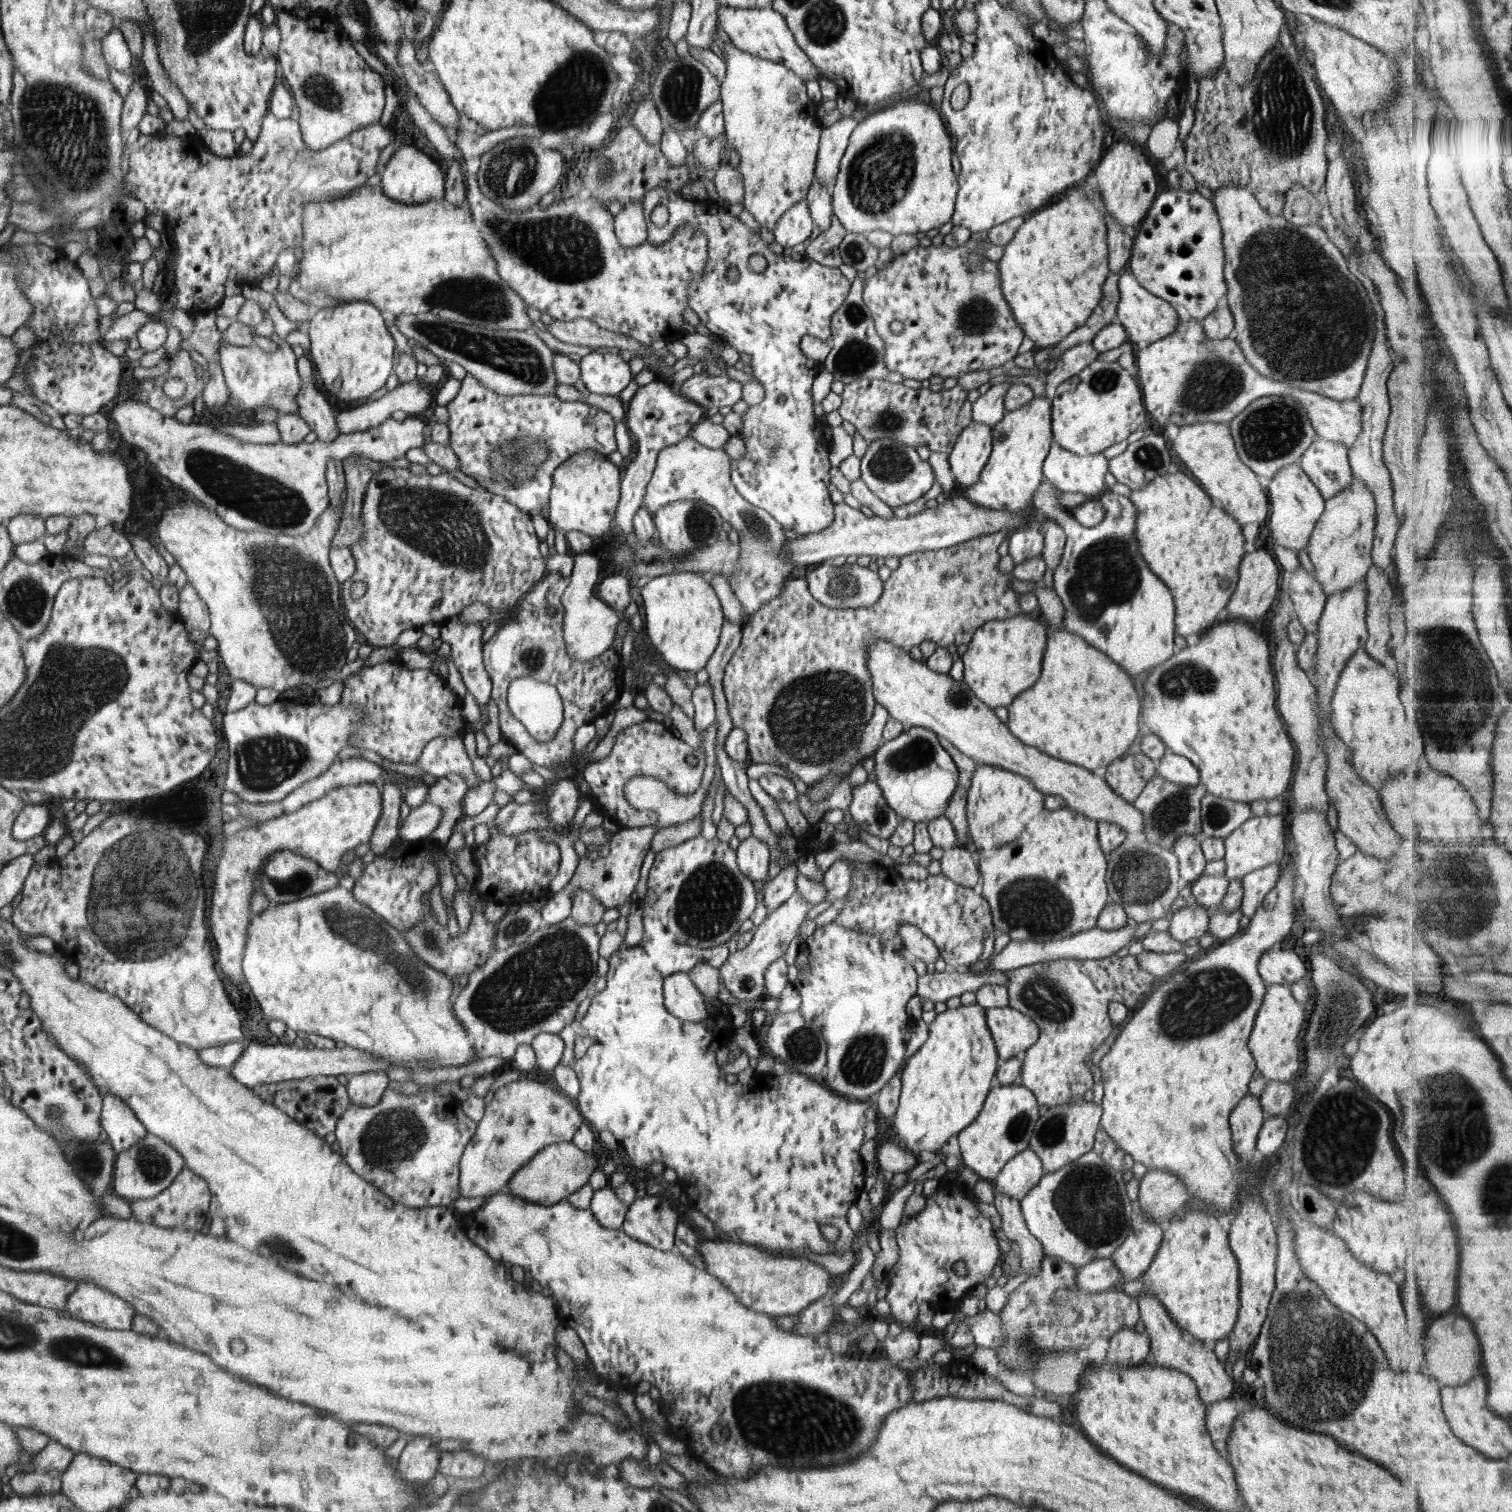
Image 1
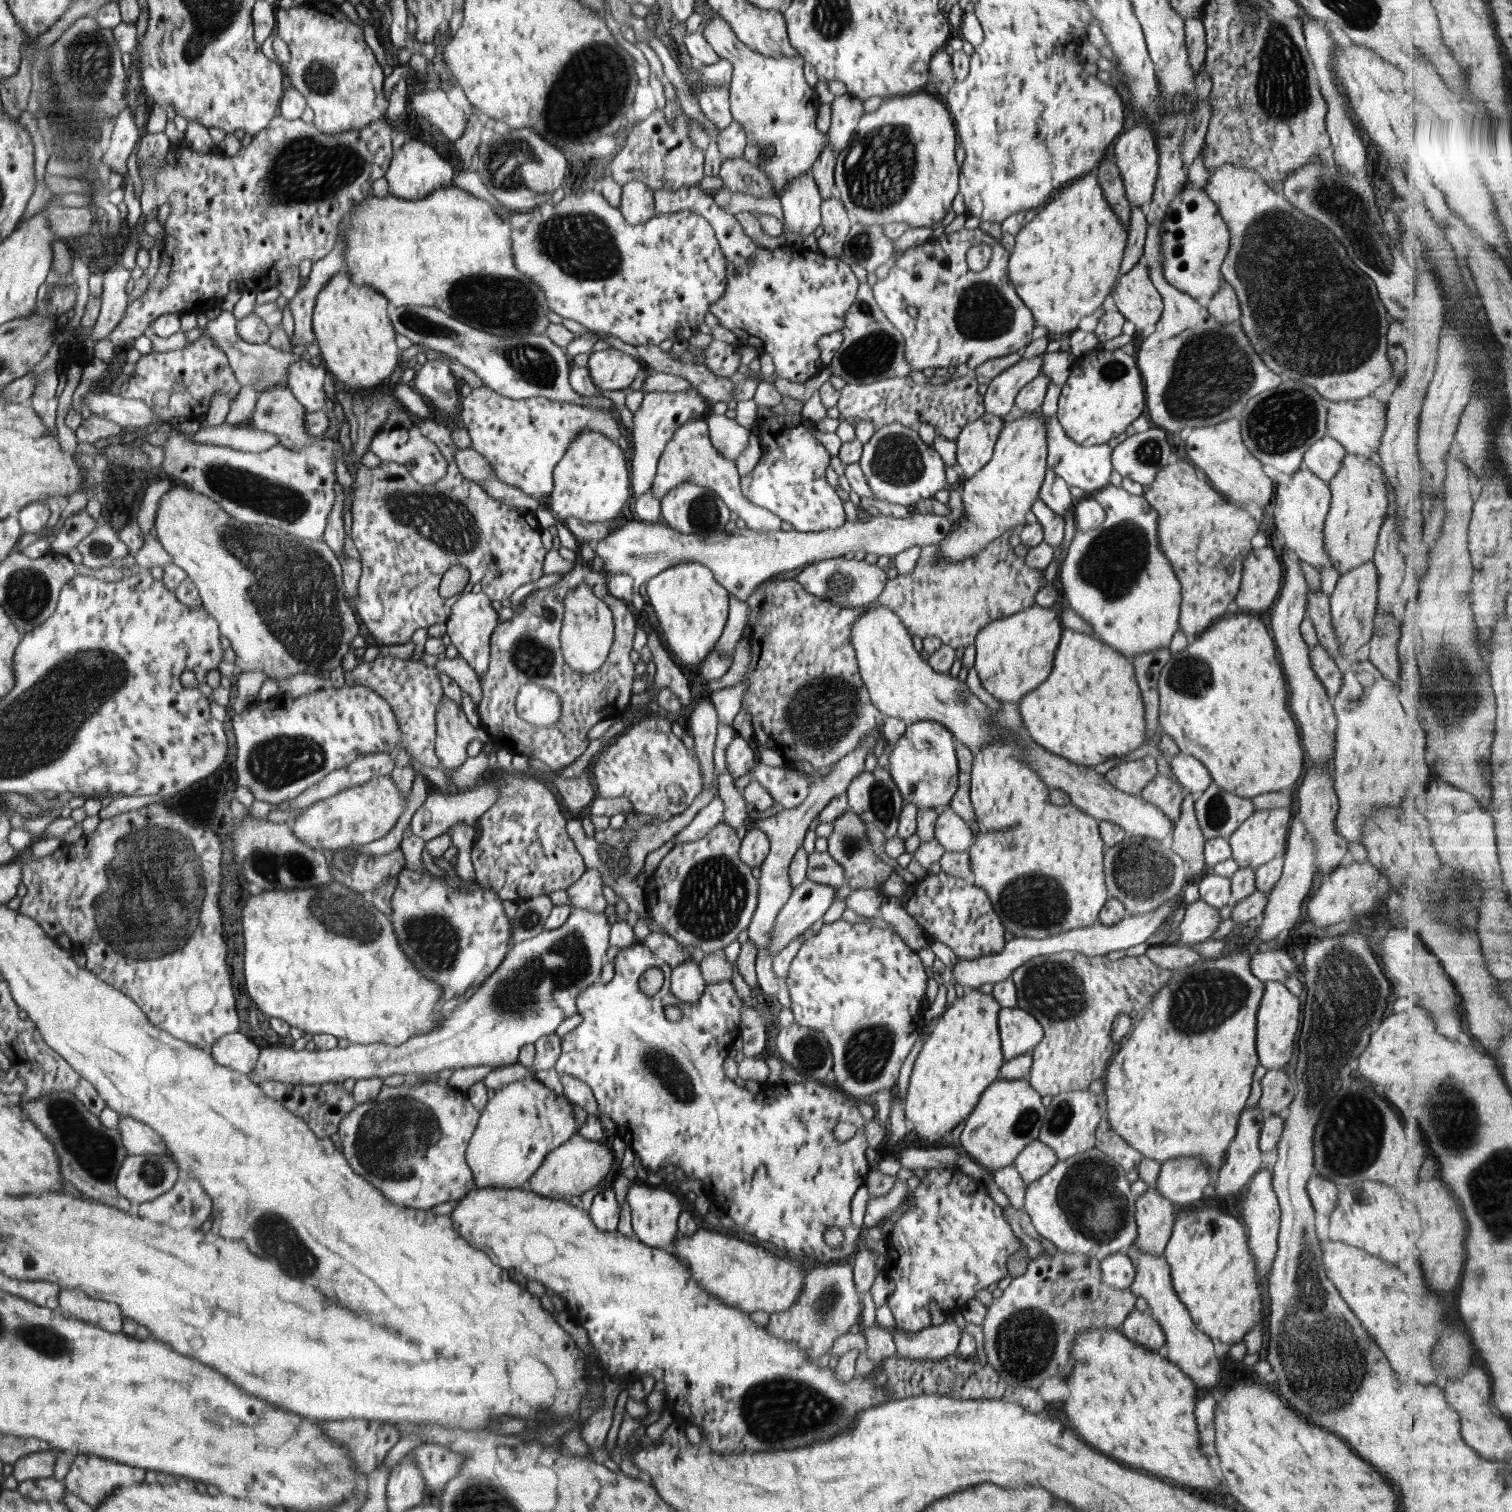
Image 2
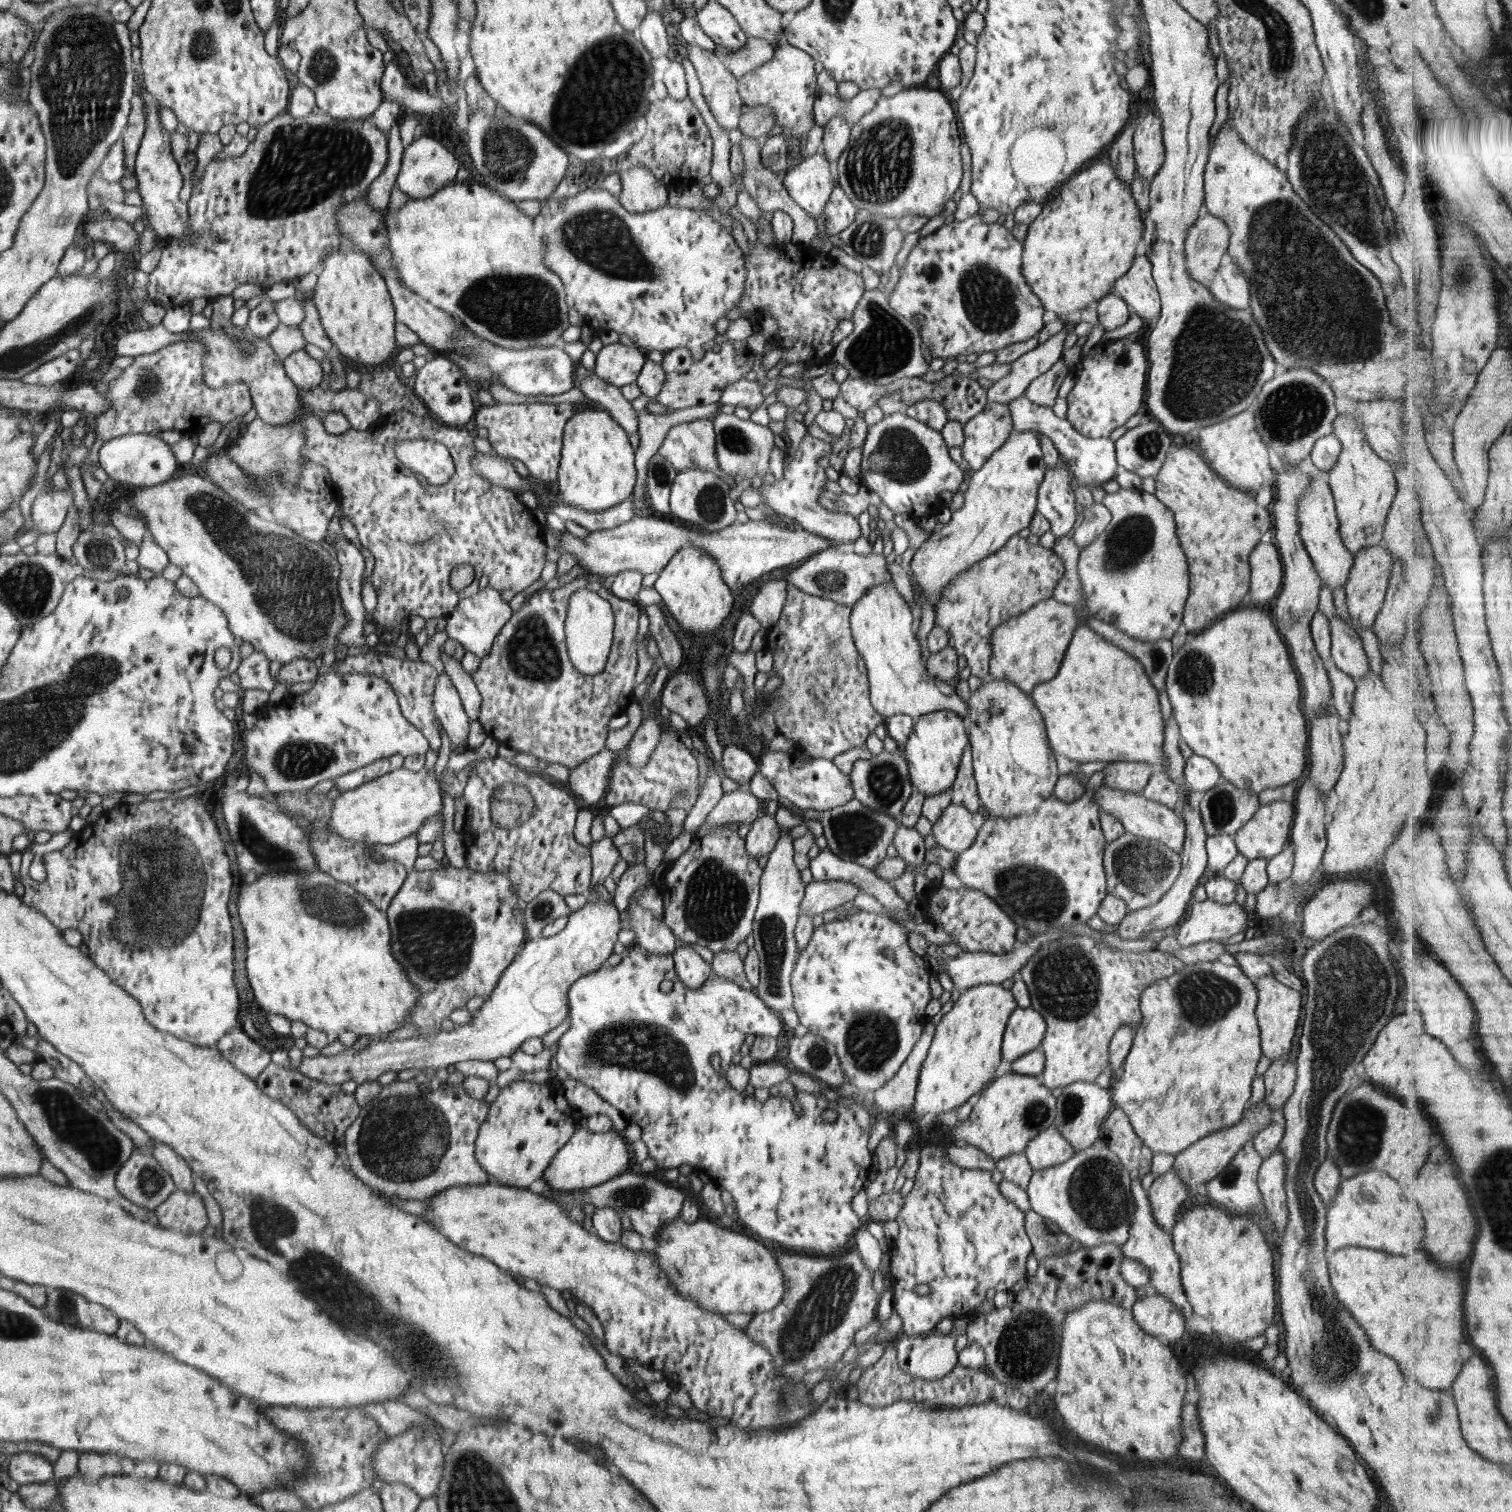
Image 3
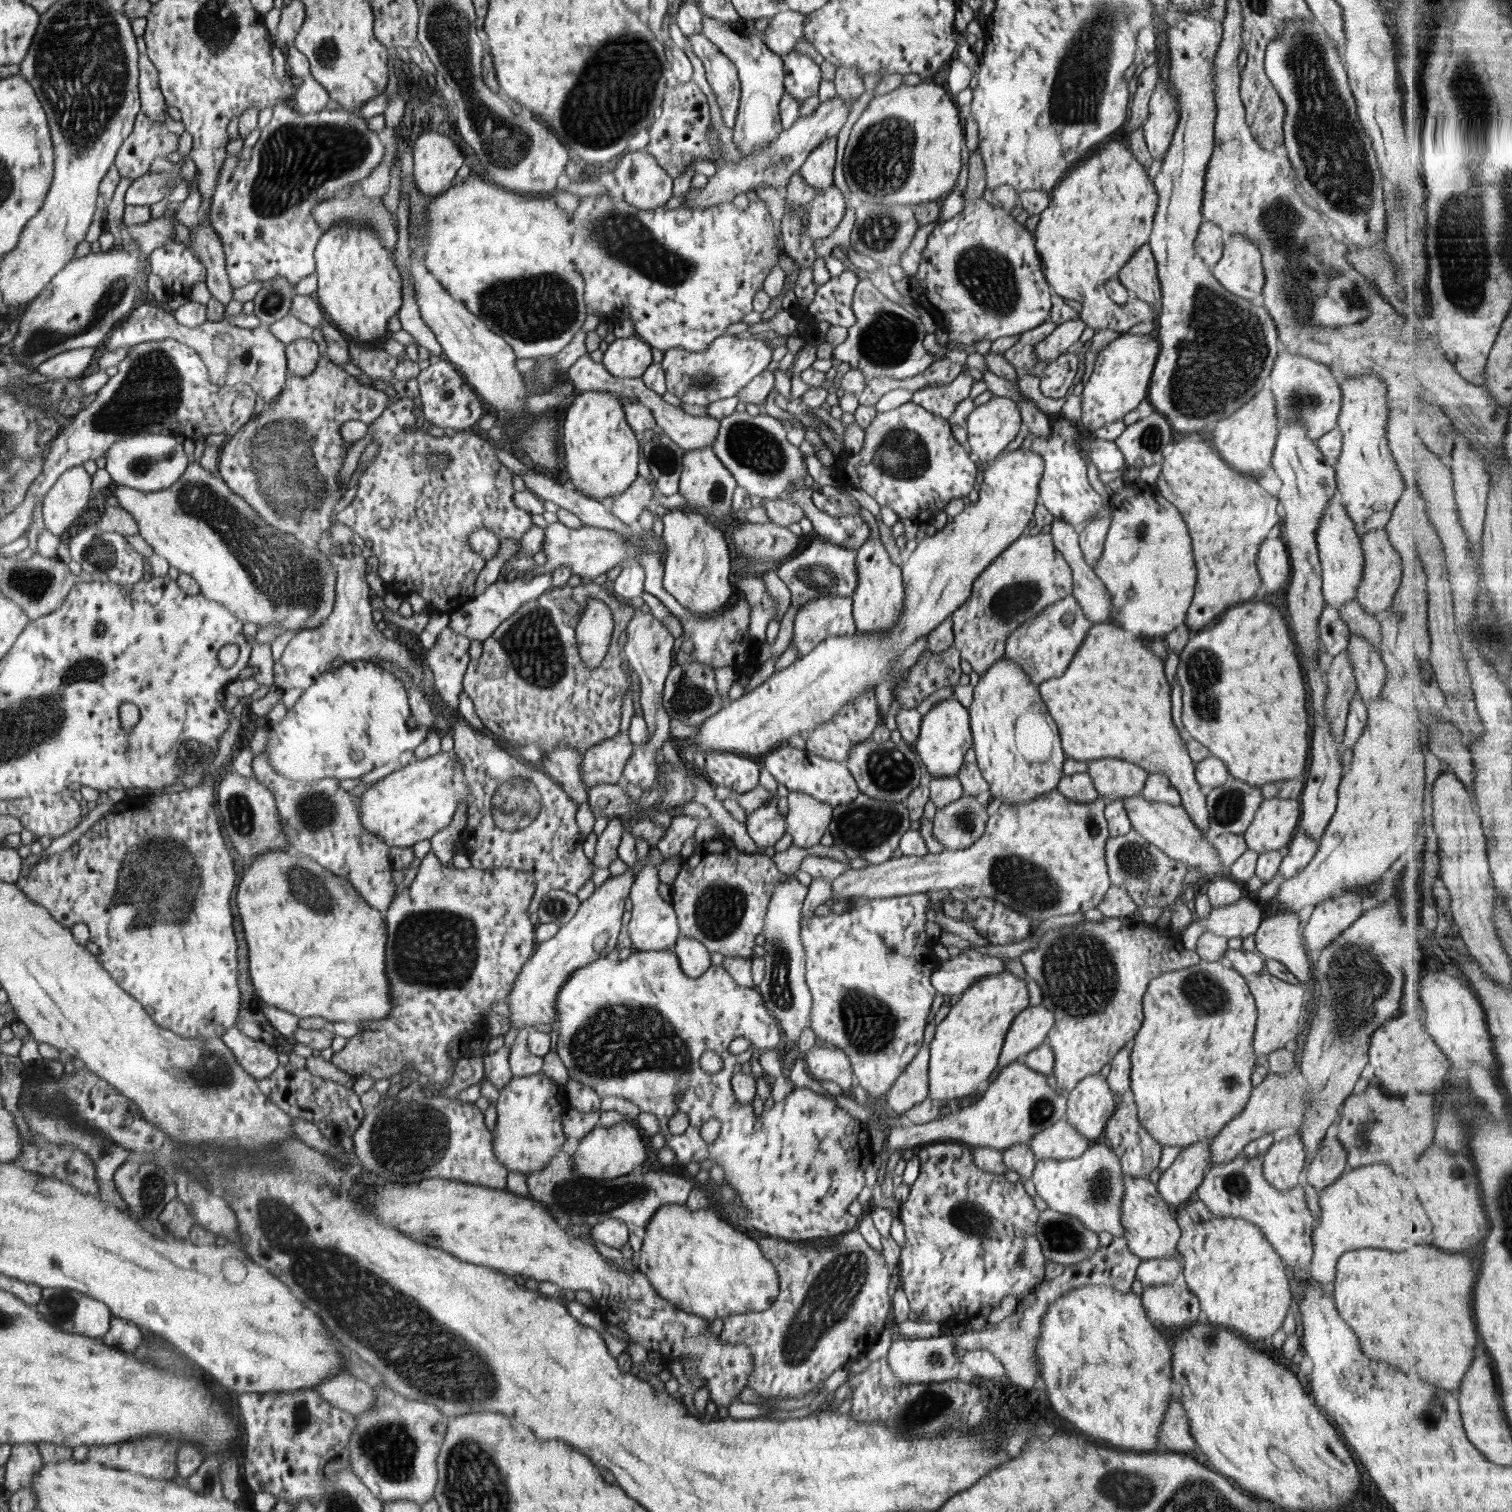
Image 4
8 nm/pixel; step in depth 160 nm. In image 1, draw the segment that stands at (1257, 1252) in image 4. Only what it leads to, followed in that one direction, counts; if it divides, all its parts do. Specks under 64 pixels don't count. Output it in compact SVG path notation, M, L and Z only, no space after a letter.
M1192 1214L1181 1219L1174 1217L1165 1222L1164 1236L1160 1248L1146 1270L1138 1279L1122 1284L1121 1289L1130 1296L1139 1297L1142 1291L1152 1293L1176 1326L1202 1341L1206 1348L1213 1350L1216 1343L1227 1338L1232 1332L1240 1311L1239 1264L1229 1245L1229 1232L1222 1229L1211 1214Z

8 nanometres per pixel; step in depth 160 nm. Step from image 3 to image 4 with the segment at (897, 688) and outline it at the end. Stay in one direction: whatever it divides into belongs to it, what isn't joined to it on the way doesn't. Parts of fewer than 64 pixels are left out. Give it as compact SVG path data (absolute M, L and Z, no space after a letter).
M860 508L859 514L870 526L868 540L857 550L856 572L858 582L853 595L853 617L856 632L887 633L896 626L898 617L905 608L905 586L901 568L894 564L880 541L879 527L874 515L865 508Z

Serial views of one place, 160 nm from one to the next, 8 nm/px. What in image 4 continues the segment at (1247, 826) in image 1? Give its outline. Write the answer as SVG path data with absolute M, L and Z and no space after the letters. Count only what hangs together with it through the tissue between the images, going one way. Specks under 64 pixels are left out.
M1264 799L1256 811L1254 821L1242 834L1248 850L1262 855L1264 852L1286 848L1298 830L1300 815L1299 799Z

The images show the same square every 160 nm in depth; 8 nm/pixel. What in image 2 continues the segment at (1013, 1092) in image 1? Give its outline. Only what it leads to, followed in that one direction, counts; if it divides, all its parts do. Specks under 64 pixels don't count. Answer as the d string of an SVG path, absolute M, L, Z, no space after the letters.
M1028 1078L999 1079L989 1084L966 1119L961 1133L961 1146L968 1156L993 1173L1012 1165L1024 1147L1039 1138L1047 1113L1040 1095Z

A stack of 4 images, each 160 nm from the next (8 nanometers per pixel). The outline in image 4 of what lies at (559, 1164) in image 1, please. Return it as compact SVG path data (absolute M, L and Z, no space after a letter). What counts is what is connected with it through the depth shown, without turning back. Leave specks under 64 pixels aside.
M624 1118L618 1124L611 1127L594 1127L582 1140L572 1143L573 1167L577 1175L590 1177L591 1179L612 1180L619 1176L624 1176L630 1172L639 1171L641 1164L648 1160L648 1144L644 1142L643 1135L639 1128L635 1128L632 1123Z

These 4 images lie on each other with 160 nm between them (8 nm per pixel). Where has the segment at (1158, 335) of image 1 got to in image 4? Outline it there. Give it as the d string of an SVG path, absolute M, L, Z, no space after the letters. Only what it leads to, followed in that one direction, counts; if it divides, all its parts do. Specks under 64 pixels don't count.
M1143 244L1119 270L1119 281L1140 300L1154 304L1160 300L1161 284L1157 266L1149 244Z

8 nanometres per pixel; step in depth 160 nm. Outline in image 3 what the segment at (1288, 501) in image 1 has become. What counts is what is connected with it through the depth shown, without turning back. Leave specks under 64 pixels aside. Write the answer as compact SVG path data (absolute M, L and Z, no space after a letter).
M1321 477L1312 478L1308 489L1298 502L1297 515L1299 522L1299 535L1312 559L1318 576L1326 588L1332 591L1342 587L1348 580L1350 569L1354 564L1354 556L1345 547L1339 531L1339 520L1335 509L1335 500L1328 482Z

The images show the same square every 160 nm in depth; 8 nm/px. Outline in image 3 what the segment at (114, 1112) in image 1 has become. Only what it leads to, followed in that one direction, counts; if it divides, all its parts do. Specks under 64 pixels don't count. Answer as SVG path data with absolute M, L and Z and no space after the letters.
M156 1140L153 1141L155 1143L153 1144L152 1156L156 1157L162 1167L171 1173L178 1188L186 1192L194 1190L193 1172L188 1163L171 1146Z

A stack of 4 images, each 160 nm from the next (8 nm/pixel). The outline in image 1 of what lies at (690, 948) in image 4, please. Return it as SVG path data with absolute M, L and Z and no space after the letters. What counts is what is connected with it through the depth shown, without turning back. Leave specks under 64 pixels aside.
M678 972L663 982L664 1004L670 1014L691 1023L703 1021L709 1014L703 994L694 986L689 973Z

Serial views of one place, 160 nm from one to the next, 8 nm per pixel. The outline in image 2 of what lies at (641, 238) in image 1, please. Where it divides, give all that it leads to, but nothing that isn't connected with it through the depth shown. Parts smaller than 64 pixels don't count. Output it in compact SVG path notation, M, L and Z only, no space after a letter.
M641 180L626 183L623 186L619 209L627 223L645 223L655 215L653 190Z

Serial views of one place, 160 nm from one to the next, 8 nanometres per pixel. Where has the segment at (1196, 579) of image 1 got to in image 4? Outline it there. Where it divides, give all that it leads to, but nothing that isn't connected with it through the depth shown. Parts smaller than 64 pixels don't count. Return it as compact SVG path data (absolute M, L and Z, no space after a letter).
M1198 434L1176 442L1170 455L1163 459L1156 489L1181 512L1192 536L1193 555L1197 566L1197 583L1185 624L1190 629L1204 630L1210 622L1235 605L1255 599L1262 585L1257 567L1257 554L1268 533L1281 520L1277 496L1266 492L1257 478L1244 476L1225 462L1212 442Z

